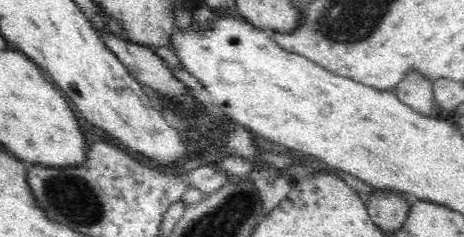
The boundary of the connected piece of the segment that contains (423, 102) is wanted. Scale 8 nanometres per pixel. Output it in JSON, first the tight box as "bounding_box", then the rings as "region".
{"bounding_box":[394,69,434,116],"region":[[[413,69],[396,85],[394,94],[422,116],[432,115],[434,111],[433,83]]]}

